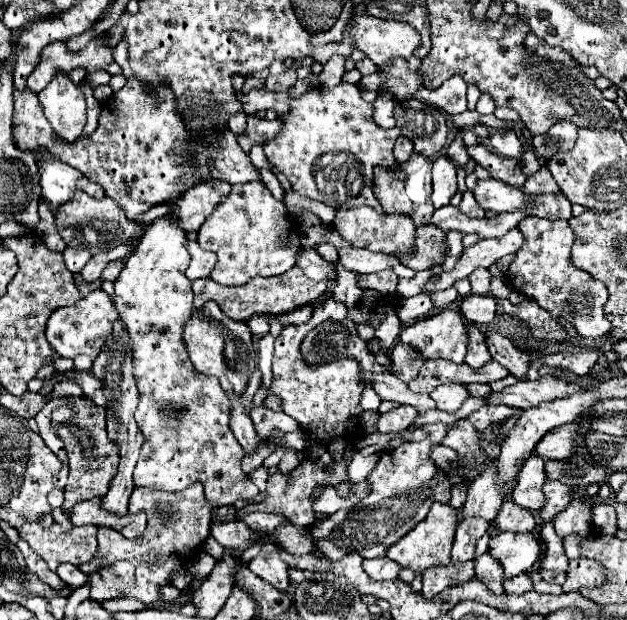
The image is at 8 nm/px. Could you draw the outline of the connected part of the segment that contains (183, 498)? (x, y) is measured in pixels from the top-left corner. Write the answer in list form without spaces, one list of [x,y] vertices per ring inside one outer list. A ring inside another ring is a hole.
[[[193,483],[179,493],[165,493],[147,487],[135,487],[129,499],[129,511],[145,511],[147,513],[147,529],[137,539],[125,539],[121,533],[108,527],[98,527],[97,555],[103,557],[101,567],[119,559],[131,561],[135,565],[135,587],[121,587],[115,589],[107,585],[99,573],[91,573],[91,599],[105,601],[105,599],[121,599],[131,597],[143,603],[151,603],[157,599],[157,587],[169,581],[169,573],[173,569],[184,567],[185,563],[179,557],[189,557],[195,553],[199,543],[209,537],[211,521],[213,521],[213,505],[205,499],[205,491],[201,483]]]

